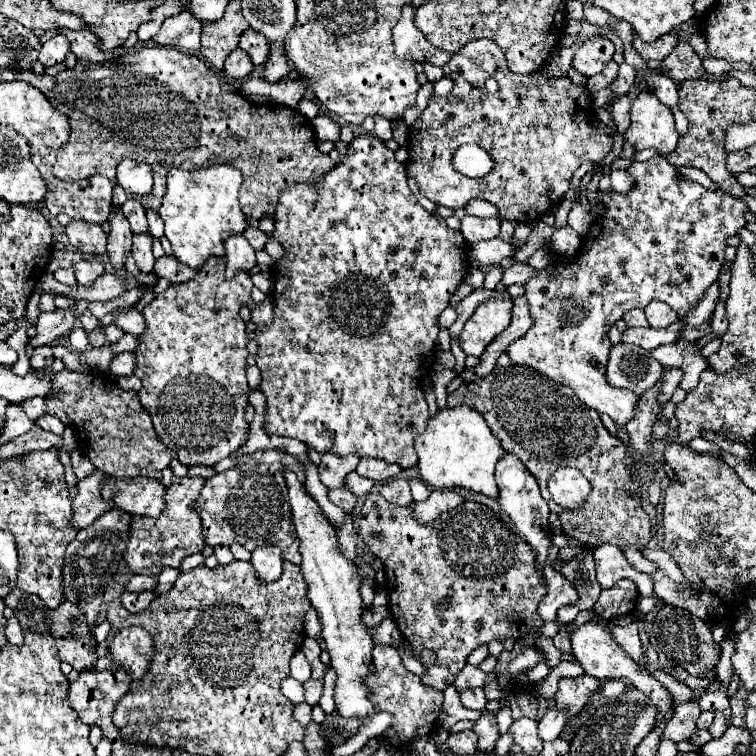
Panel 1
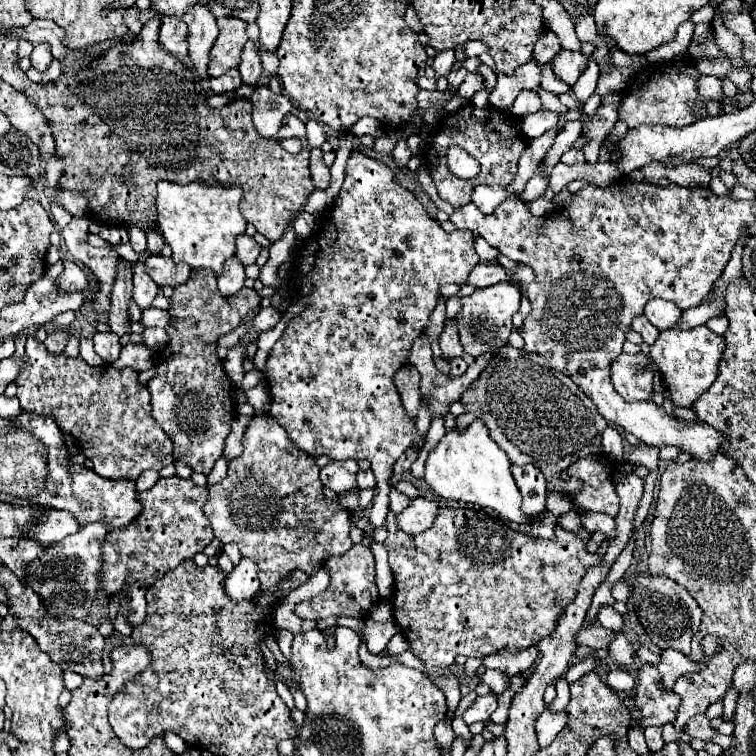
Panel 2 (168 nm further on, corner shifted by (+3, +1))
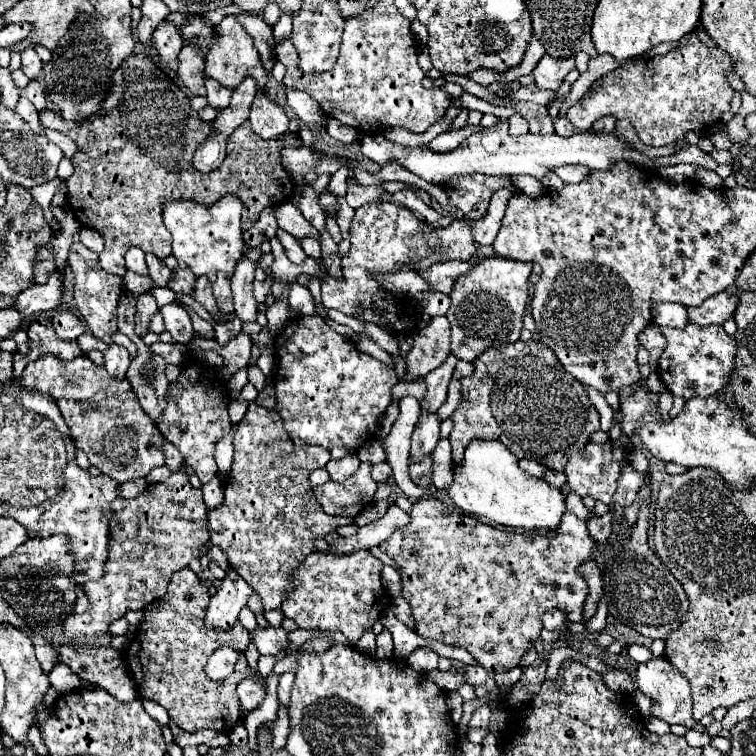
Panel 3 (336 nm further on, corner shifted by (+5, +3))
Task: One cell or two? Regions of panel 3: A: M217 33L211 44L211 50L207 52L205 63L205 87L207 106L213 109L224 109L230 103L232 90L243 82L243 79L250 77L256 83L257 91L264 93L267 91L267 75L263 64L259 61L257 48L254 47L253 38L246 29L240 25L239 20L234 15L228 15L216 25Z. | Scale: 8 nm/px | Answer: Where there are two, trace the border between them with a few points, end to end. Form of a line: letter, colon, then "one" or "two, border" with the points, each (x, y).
A: two, border (206, 77), (215, 78), (231, 90)

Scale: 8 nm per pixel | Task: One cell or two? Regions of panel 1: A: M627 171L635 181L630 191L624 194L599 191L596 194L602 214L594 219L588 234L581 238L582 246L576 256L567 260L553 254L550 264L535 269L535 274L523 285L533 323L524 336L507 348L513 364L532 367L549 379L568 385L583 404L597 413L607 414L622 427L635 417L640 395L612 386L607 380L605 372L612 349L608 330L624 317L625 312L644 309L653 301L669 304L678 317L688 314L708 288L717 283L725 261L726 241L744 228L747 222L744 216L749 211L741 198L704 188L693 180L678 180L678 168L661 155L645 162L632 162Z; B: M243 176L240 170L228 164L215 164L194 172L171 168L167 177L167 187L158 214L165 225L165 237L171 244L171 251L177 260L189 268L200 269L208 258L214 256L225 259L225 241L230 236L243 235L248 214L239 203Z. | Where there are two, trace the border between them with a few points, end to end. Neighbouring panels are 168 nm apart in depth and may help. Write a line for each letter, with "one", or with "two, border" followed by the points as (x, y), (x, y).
A: one
B: one

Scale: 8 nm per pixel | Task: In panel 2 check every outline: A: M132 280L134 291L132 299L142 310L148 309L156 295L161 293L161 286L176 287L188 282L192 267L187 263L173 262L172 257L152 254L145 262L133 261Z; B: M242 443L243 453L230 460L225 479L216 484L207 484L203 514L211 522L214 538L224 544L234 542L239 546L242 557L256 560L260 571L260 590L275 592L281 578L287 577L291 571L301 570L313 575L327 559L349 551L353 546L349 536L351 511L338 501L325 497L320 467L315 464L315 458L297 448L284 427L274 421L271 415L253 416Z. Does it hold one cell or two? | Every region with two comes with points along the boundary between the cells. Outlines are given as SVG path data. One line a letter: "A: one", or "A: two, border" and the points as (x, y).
A: two, border (144, 262), (144, 269), (147, 274), (160, 286)
B: one

